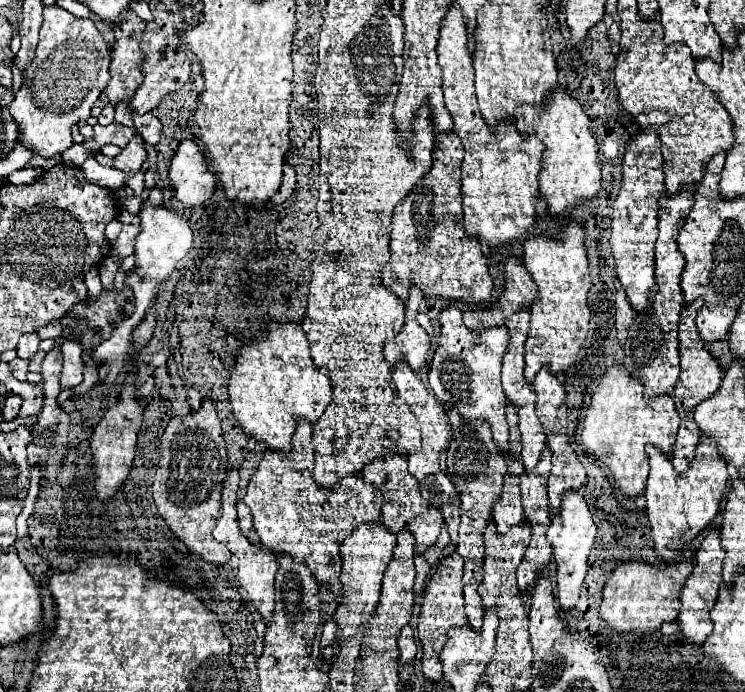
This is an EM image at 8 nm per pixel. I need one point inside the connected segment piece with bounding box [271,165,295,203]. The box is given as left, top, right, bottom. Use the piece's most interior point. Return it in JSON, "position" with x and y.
{"position":[288,184]}

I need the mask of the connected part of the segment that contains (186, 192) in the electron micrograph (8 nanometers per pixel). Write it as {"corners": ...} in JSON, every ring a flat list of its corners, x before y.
{"corners":[[191,139,181,141,169,167,175,197,183,205,199,205,213,195,215,175,209,171,203,153]]}

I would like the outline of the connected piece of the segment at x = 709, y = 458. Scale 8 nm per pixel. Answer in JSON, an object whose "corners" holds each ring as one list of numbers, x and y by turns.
{"corners":[[703,439,697,445,697,455,685,475,677,475,667,455,659,449,649,449,647,455,651,471,647,479,645,499,647,517,651,523,653,551,661,561,667,563,671,555,679,555,687,543,691,543,717,517,729,475,725,463,717,457,717,447,709,439]]}

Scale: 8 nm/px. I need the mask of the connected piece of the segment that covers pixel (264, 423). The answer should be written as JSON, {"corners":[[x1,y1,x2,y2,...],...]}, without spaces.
{"corners":[[269,323,267,333,257,337,237,357,229,379,229,403,247,437,267,443,271,451,289,453,291,437,301,419,315,423,331,403,333,387,323,369,313,365,307,337,297,323]]}

